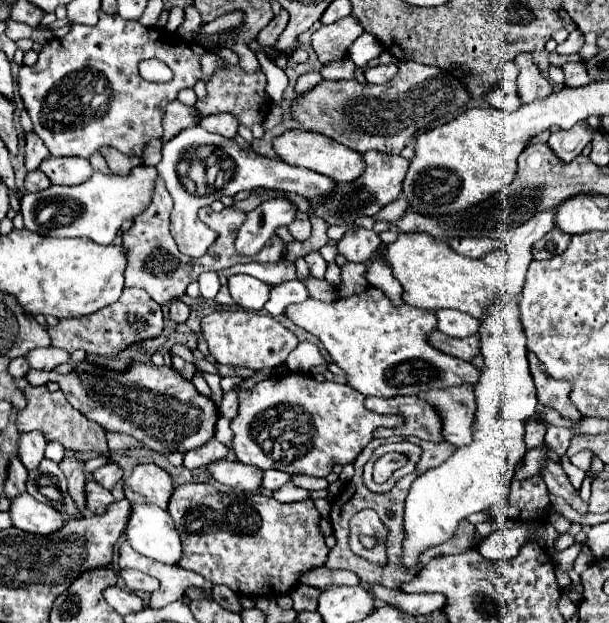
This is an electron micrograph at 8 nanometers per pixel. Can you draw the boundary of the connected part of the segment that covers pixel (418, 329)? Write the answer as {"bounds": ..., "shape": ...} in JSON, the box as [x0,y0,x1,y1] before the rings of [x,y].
{"bounds":[285,287,481,399],"shape":[[[369,287],[361,295],[353,295],[347,299],[333,301],[333,303],[307,299],[303,303],[289,305],[285,309],[285,315],[293,323],[303,327],[305,331],[319,337],[319,341],[325,345],[331,359],[343,369],[343,373],[347,377],[347,385],[353,387],[355,391],[363,393],[365,397],[373,395],[373,397],[381,397],[381,399],[391,399],[391,397],[399,397],[399,395],[417,395],[427,389],[441,389],[441,387],[451,387],[457,383],[477,383],[479,375],[481,375],[481,371],[473,363],[451,357],[451,355],[443,355],[441,351],[433,349],[427,343],[427,335],[437,325],[433,311],[415,309],[409,305],[393,307],[391,301],[385,297],[385,293],[375,287]]]}

